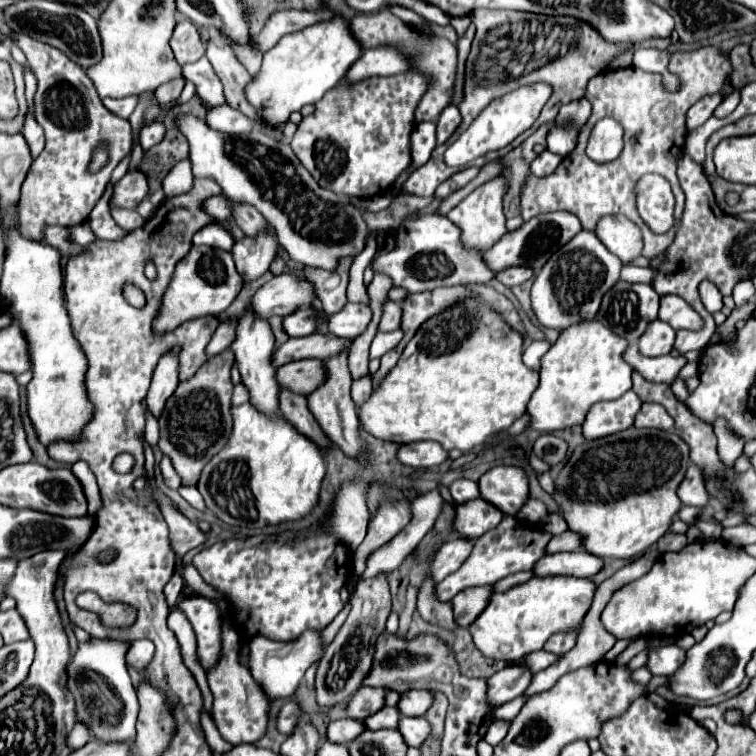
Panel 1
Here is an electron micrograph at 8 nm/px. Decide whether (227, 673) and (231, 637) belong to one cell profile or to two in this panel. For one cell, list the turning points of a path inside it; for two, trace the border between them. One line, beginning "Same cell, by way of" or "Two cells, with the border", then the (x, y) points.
Same cell, by way of (231, 655)

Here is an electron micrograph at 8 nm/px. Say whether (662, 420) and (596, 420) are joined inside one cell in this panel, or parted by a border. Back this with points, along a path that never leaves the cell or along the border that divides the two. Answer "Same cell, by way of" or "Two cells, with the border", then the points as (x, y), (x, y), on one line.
Two cells, with the border (634, 425), (637, 414), (640, 412), (640, 409), (642, 408), (642, 405), (644, 403)

